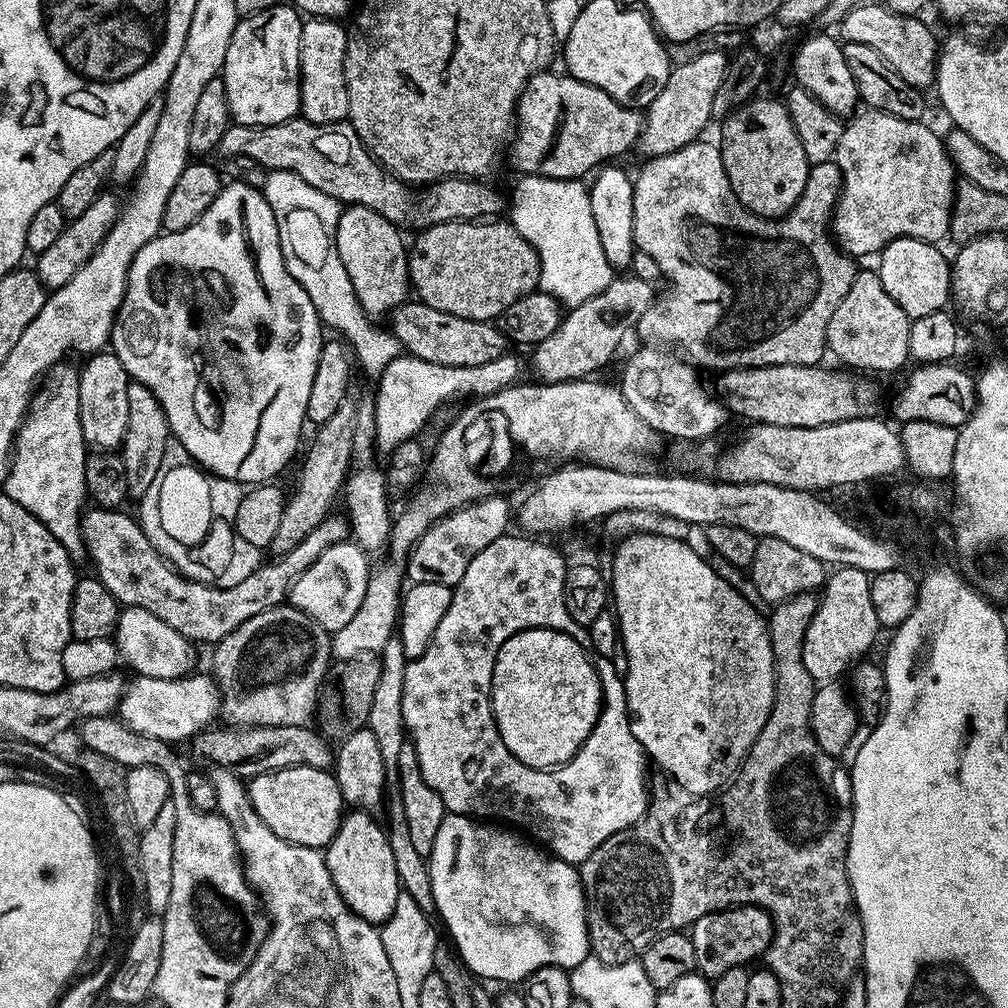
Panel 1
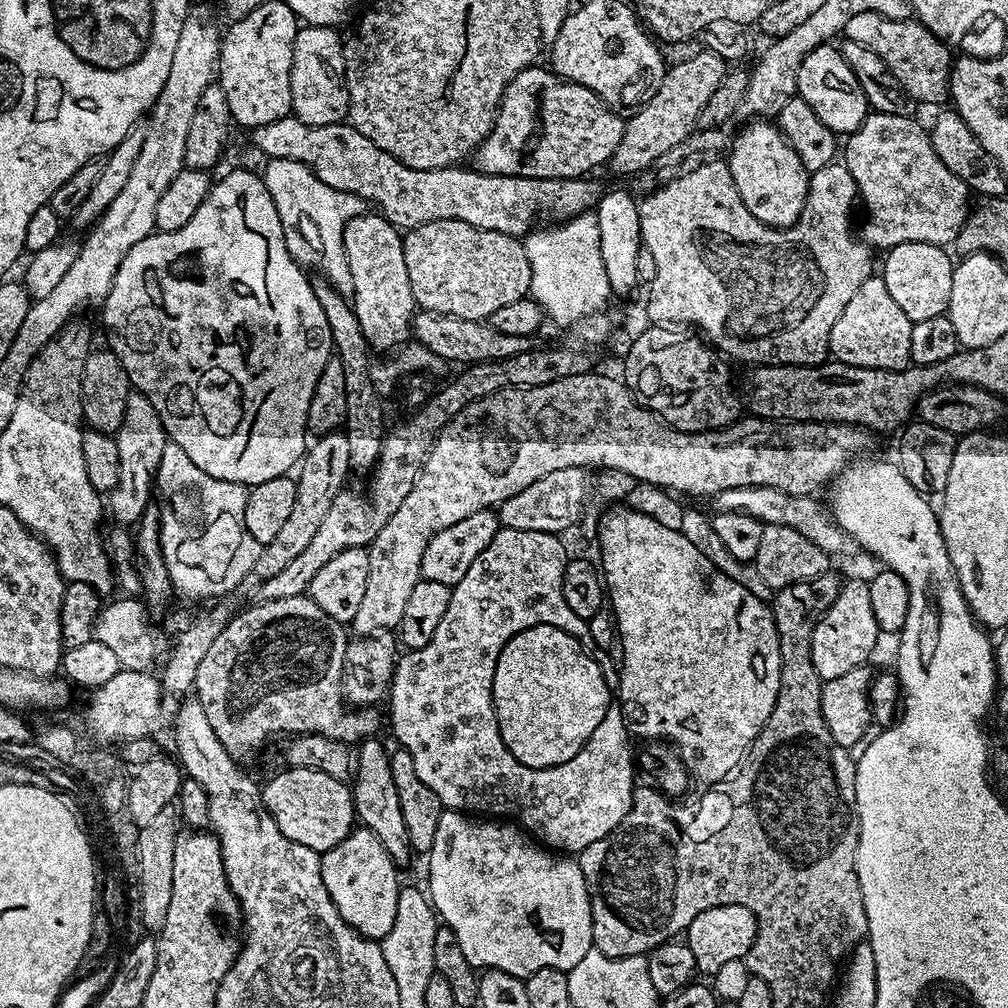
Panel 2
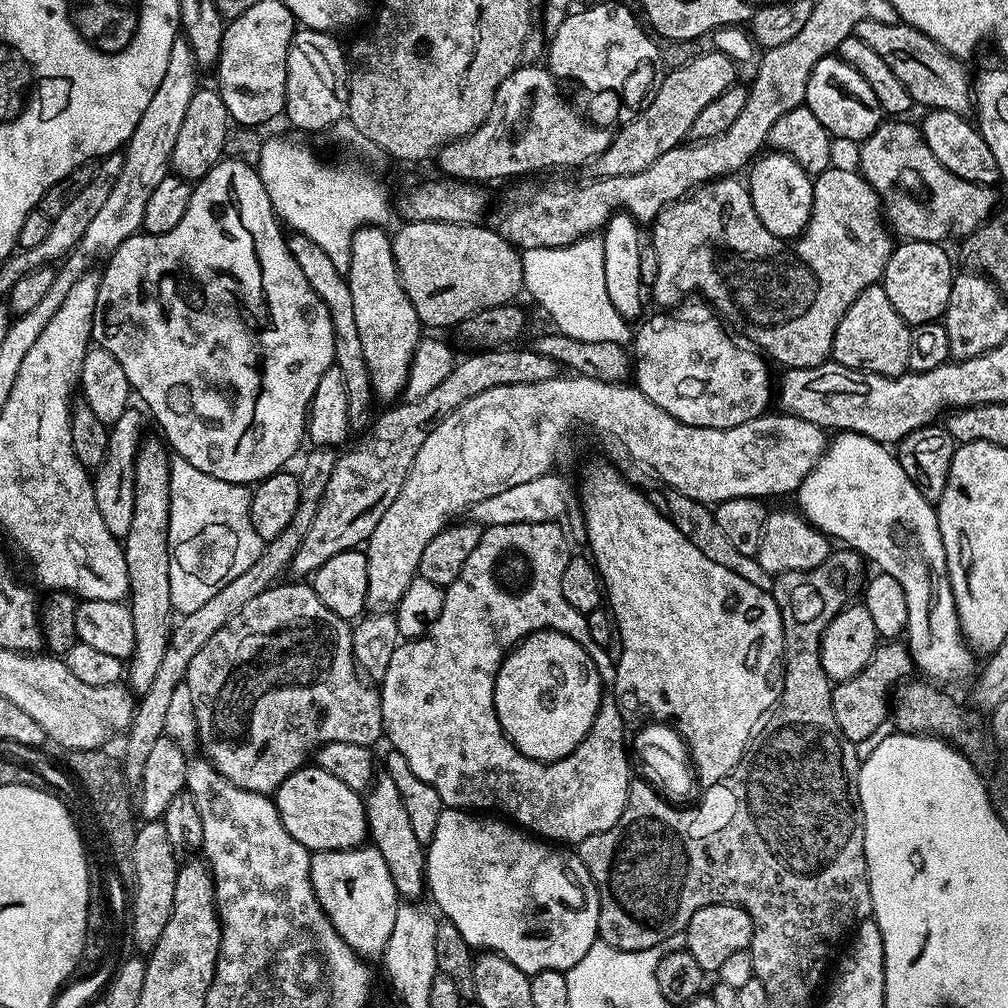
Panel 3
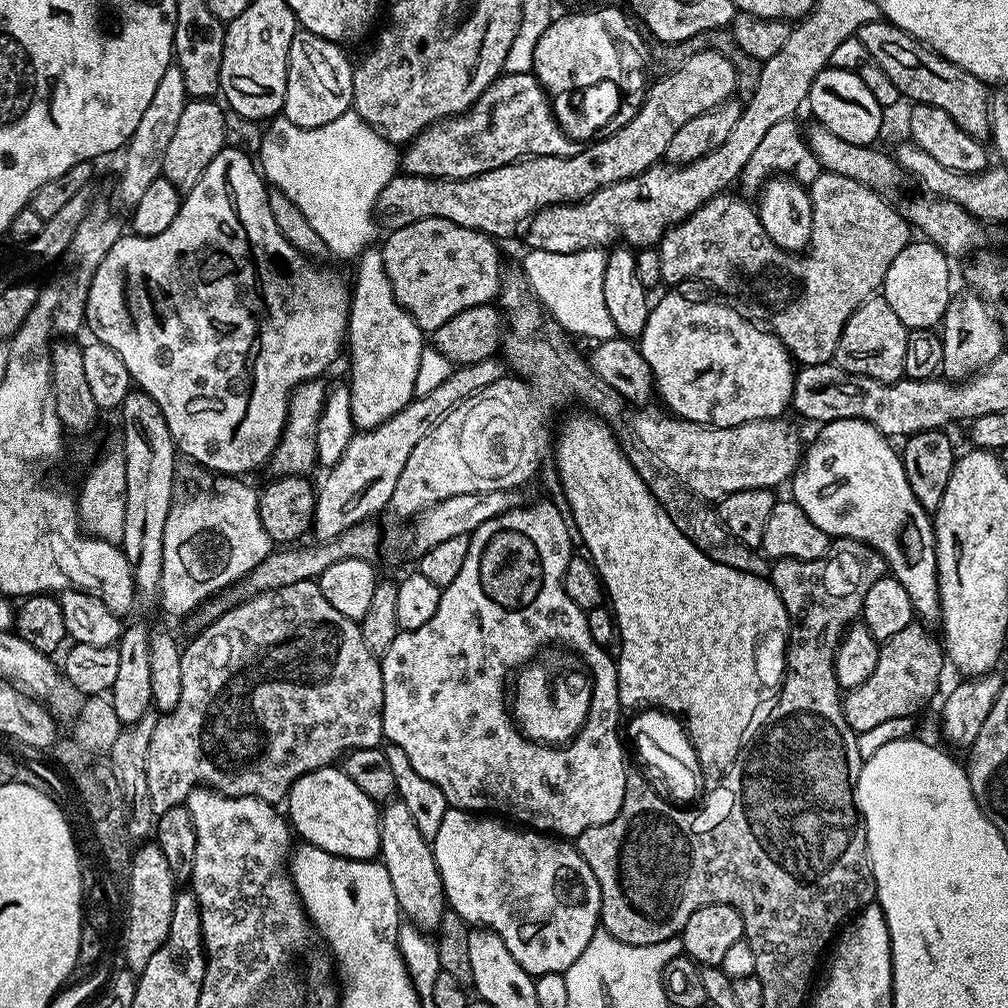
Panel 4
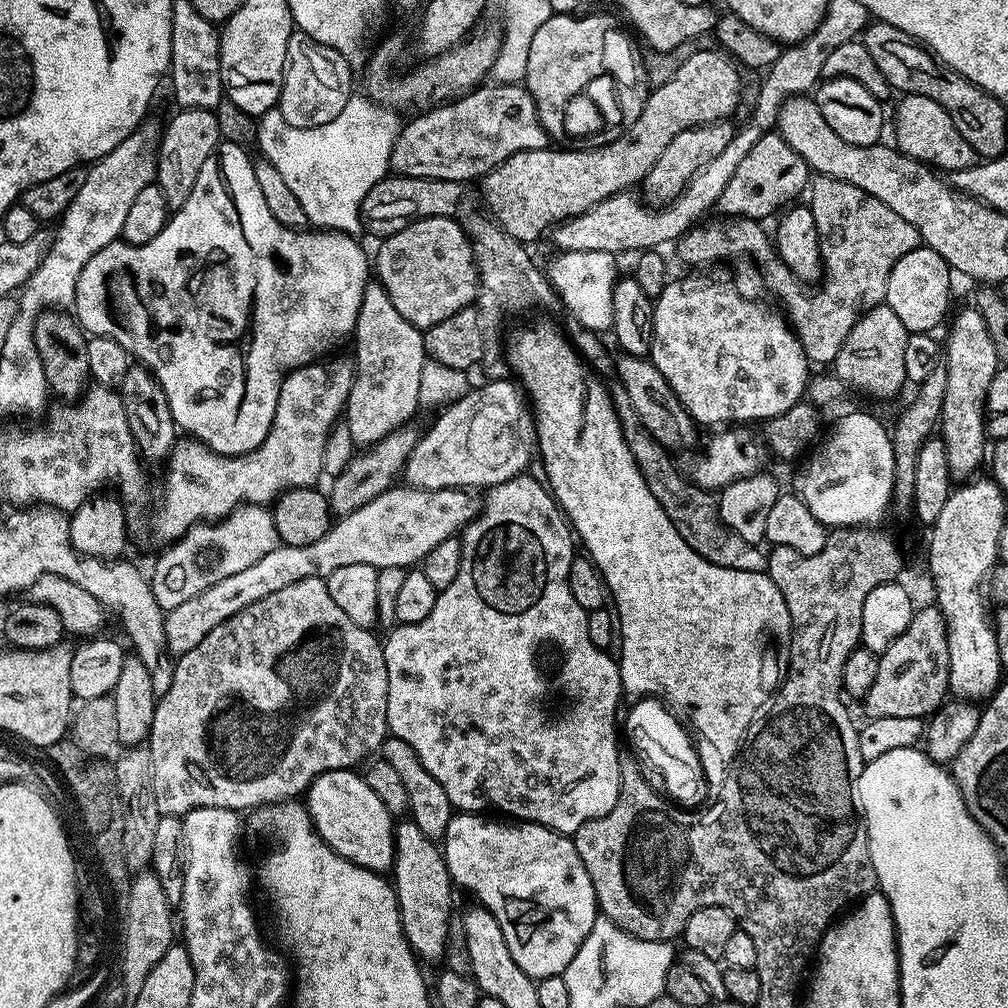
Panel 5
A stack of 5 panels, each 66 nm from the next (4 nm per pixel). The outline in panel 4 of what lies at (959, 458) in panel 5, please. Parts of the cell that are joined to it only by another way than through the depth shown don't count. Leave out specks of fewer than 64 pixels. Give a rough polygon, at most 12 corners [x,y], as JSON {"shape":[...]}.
{"shape":[[953,295],[942,321],[943,379],[963,382],[1005,348],[991,307]]}

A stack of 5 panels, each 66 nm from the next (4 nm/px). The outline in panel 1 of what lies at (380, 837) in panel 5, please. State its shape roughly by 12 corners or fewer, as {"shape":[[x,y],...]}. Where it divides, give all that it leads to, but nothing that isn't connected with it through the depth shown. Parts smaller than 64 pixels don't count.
{"shape":[[294,766],[247,781],[258,818],[327,849],[346,815],[331,771]]}

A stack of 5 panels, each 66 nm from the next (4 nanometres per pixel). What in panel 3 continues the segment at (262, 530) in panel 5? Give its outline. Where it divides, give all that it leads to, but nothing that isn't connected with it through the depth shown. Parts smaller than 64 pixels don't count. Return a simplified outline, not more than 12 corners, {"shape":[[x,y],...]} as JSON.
{"shape":[[170,459],[170,602],[258,562],[251,491]]}

